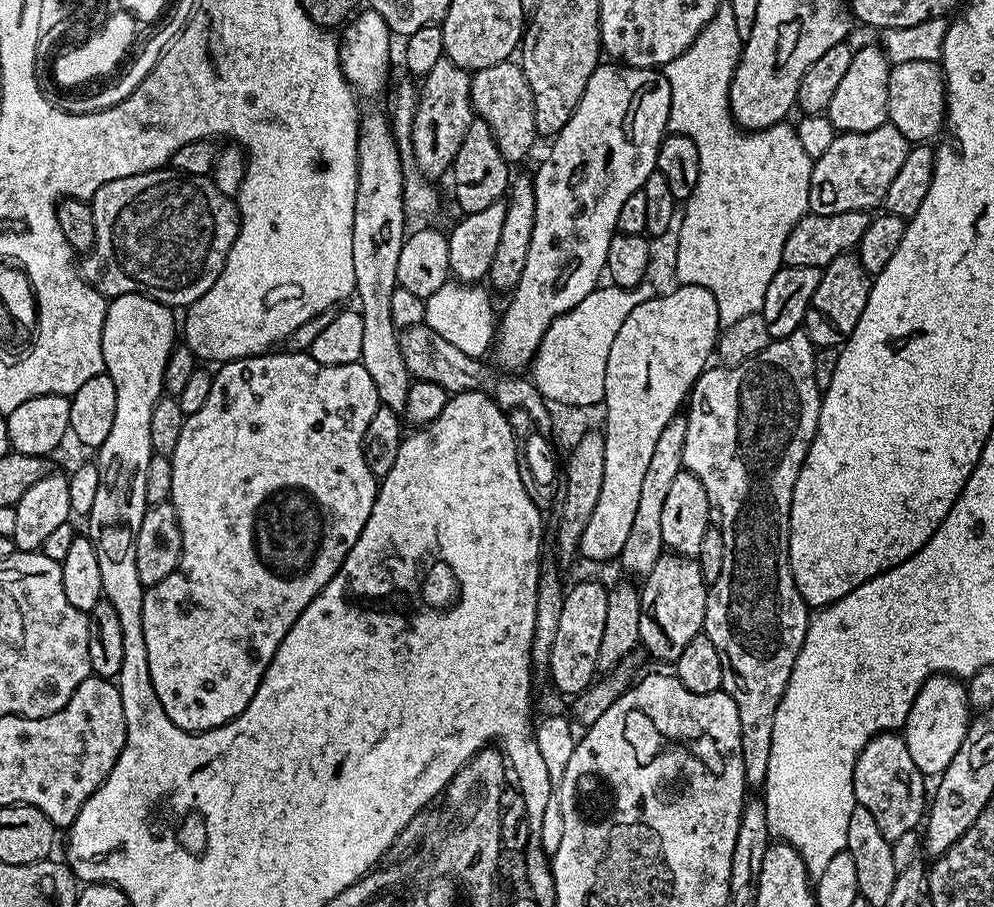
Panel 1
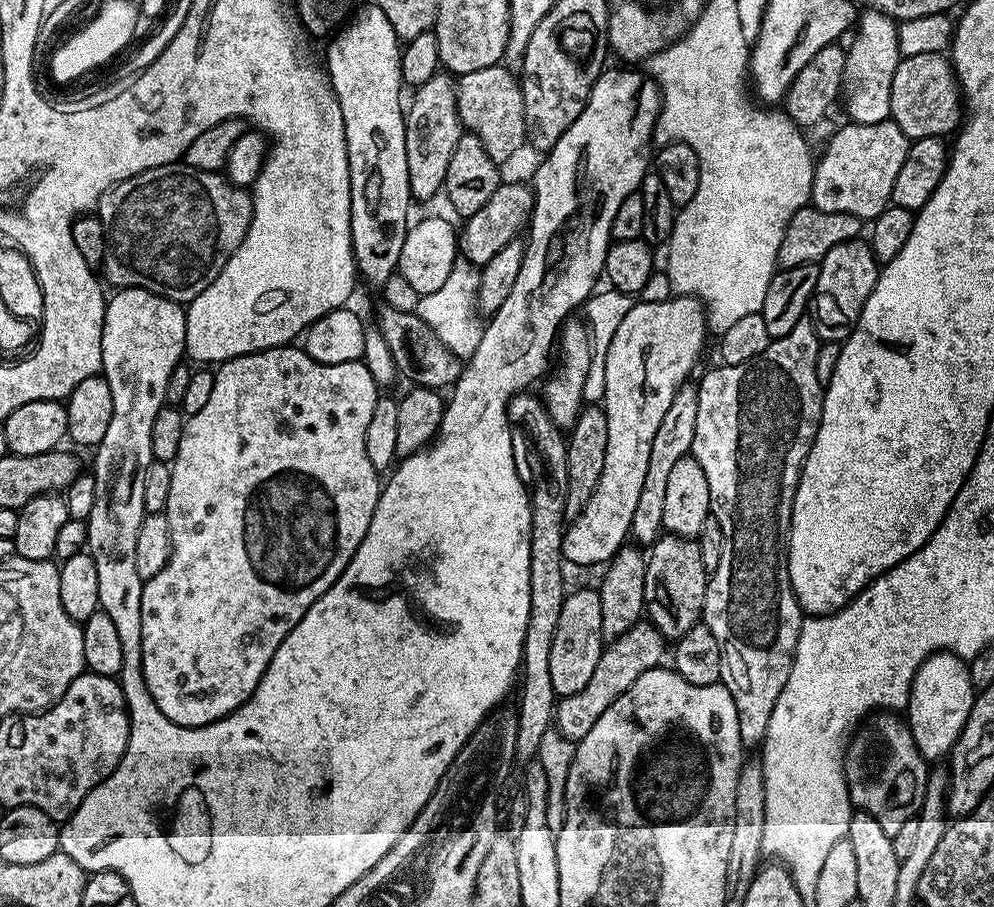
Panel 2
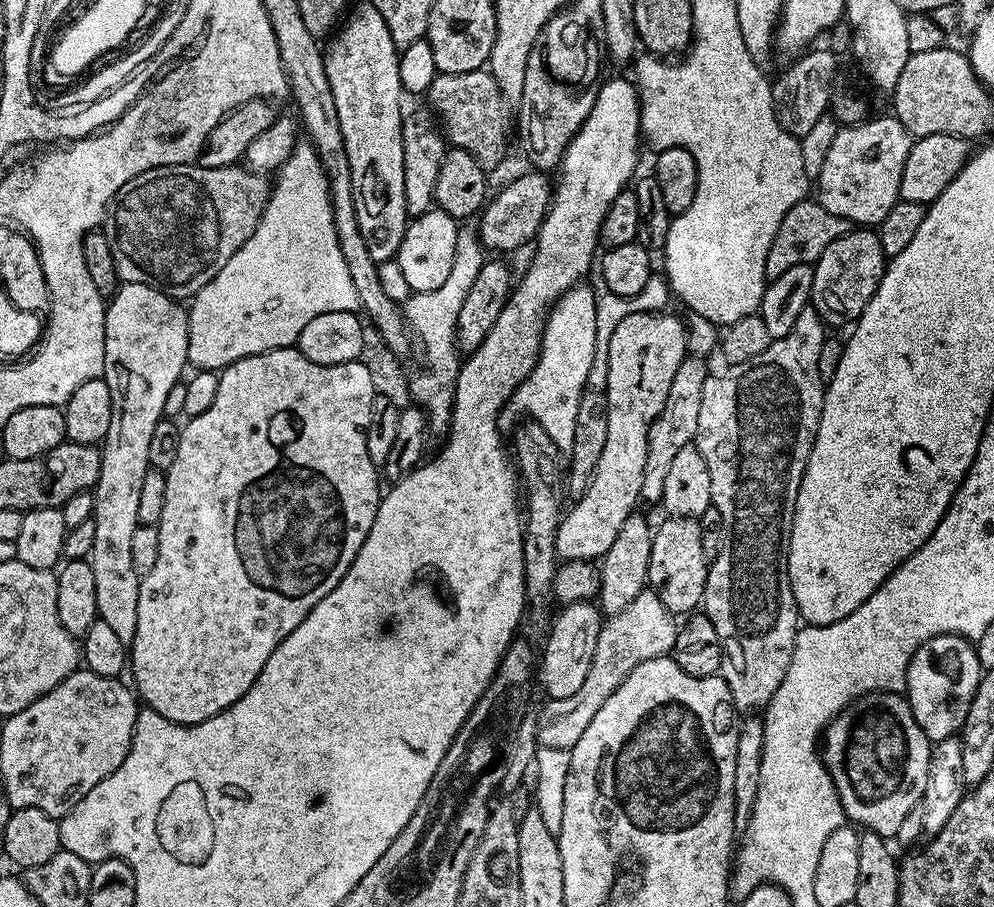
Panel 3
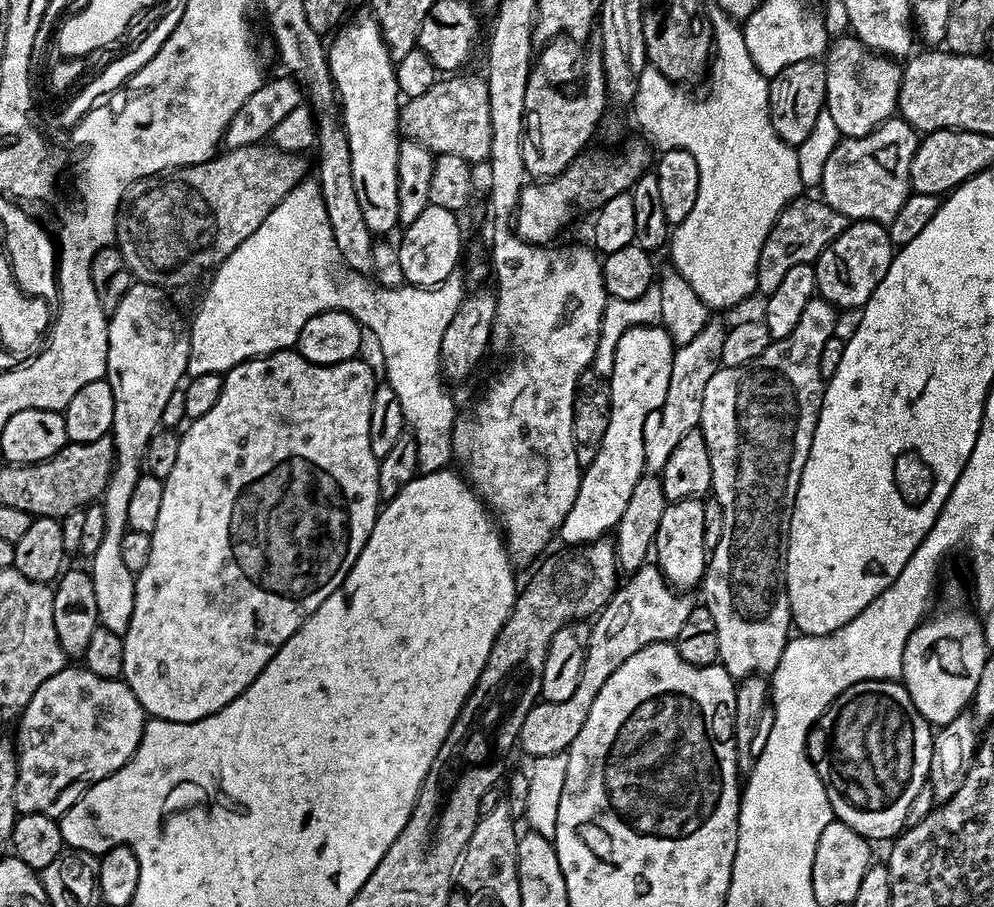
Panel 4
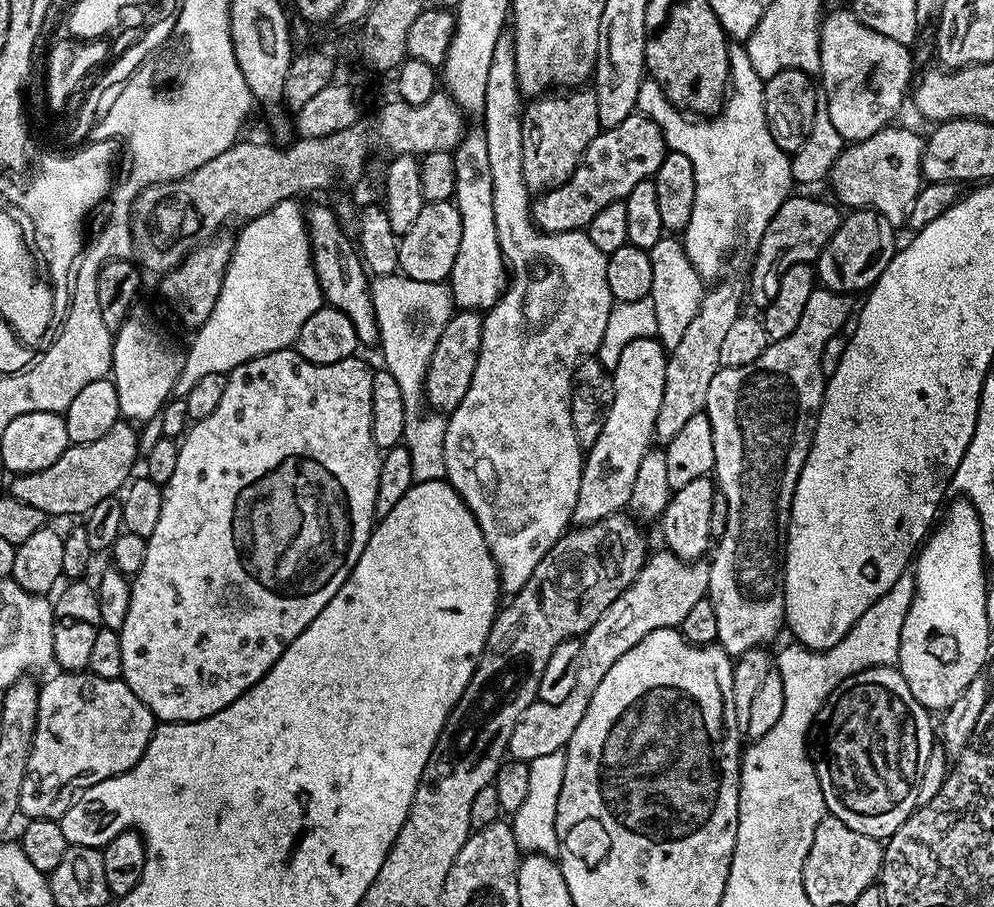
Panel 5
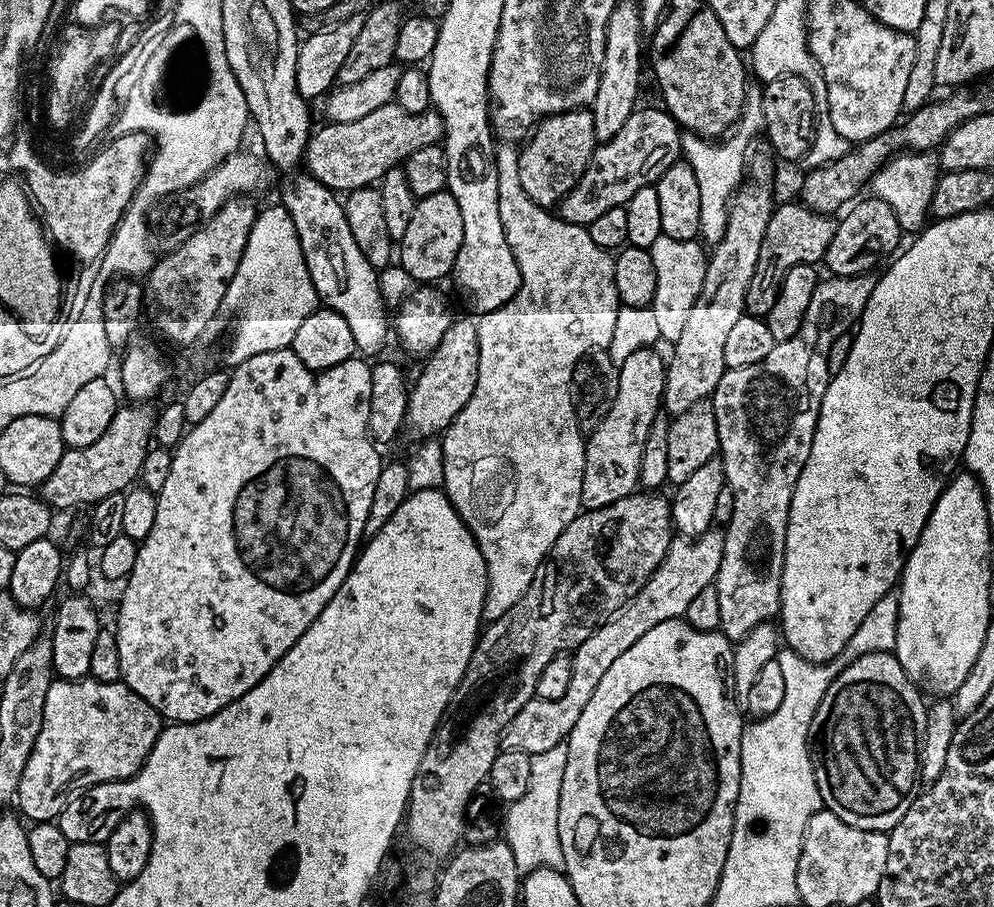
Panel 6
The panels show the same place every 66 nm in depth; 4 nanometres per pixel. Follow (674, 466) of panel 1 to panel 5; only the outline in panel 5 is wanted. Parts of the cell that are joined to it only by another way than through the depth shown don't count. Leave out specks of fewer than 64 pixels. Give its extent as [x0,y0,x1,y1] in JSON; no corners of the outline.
[655,279,746,442]

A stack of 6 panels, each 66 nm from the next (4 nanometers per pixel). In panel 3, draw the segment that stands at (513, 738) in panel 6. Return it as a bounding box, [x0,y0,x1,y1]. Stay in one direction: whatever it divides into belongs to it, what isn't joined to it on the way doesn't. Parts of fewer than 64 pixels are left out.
[536,590,678,750]

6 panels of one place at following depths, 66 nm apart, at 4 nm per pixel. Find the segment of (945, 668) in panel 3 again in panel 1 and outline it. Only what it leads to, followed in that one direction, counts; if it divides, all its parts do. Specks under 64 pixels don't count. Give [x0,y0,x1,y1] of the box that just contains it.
[902,674,969,778]

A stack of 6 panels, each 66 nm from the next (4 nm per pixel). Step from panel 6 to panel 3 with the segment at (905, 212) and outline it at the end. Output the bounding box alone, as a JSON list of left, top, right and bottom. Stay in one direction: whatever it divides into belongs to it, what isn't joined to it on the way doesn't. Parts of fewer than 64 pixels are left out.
[818,115,913,226]

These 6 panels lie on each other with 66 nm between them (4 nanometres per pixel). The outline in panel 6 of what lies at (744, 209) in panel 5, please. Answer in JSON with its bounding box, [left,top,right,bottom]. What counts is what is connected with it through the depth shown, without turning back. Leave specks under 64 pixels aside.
[680,87,764,245]

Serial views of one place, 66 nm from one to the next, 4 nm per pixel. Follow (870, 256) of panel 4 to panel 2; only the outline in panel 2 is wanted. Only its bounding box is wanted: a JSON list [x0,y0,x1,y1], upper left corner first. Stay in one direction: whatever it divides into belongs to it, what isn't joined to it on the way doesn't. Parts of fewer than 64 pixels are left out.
[814,239,880,328]

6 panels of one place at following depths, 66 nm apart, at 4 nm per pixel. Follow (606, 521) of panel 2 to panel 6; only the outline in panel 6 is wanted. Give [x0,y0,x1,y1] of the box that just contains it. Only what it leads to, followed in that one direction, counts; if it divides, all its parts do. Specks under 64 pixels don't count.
[582,347,666,509]

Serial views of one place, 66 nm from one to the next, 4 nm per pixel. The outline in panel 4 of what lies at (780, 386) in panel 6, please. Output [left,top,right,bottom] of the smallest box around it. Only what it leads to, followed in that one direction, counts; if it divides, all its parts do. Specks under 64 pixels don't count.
[698,298,838,682]

